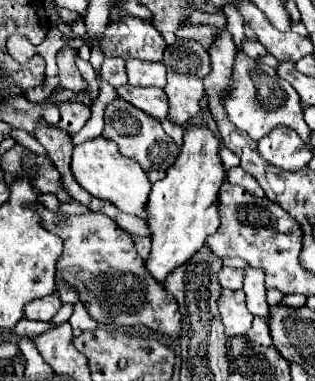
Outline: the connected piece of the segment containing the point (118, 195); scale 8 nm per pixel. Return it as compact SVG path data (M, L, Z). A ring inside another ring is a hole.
M93 137L85 143L79 143L73 149L73 159L71 159L71 171L75 181L89 191L91 195L99 197L99 199L107 199L111 201L117 209L143 217L145 219L145 203L151 191L151 183L145 175L145 171L139 167L137 161L123 157L117 147L115 141L105 139L105 137Z

